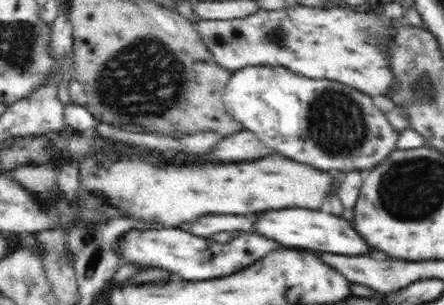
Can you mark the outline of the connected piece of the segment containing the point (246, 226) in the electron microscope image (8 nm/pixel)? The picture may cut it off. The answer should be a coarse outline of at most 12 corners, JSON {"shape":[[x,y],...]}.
{"shape":[[208,215],[190,223],[198,237],[250,231],[254,215]]}

